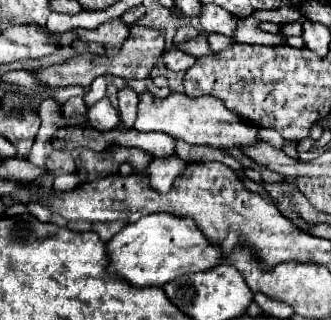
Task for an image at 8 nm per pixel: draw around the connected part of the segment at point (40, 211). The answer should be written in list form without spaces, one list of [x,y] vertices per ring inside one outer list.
[[[30,203],[30,205],[28,205],[28,209],[30,209],[30,213],[32,213],[38,221],[42,221],[42,223],[52,221],[52,211],[50,211],[50,209],[46,209],[44,205],[40,205],[40,203]]]

